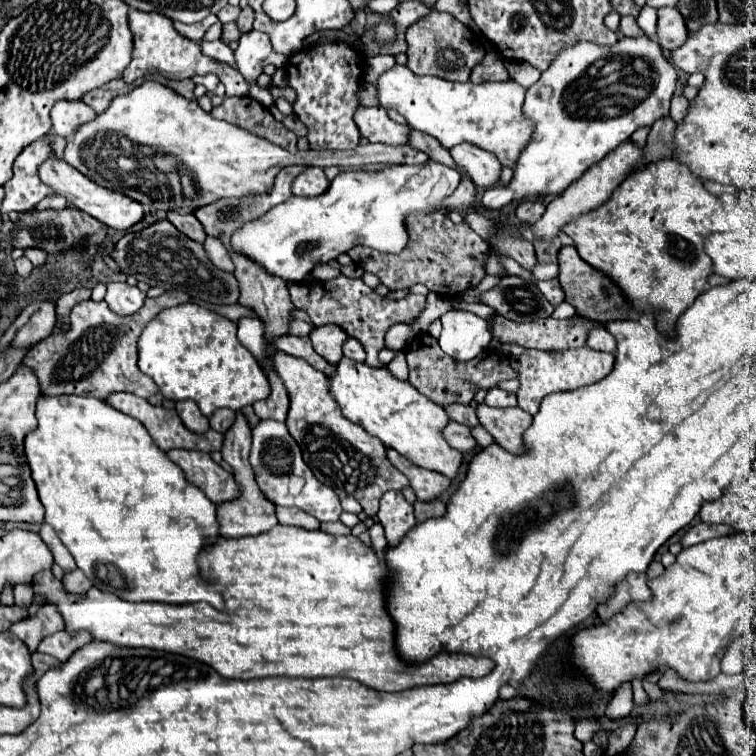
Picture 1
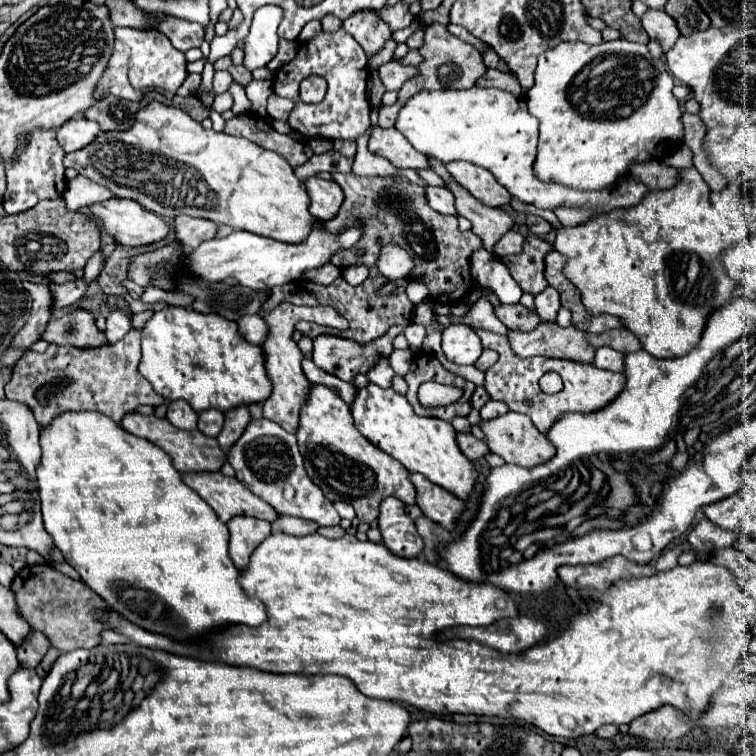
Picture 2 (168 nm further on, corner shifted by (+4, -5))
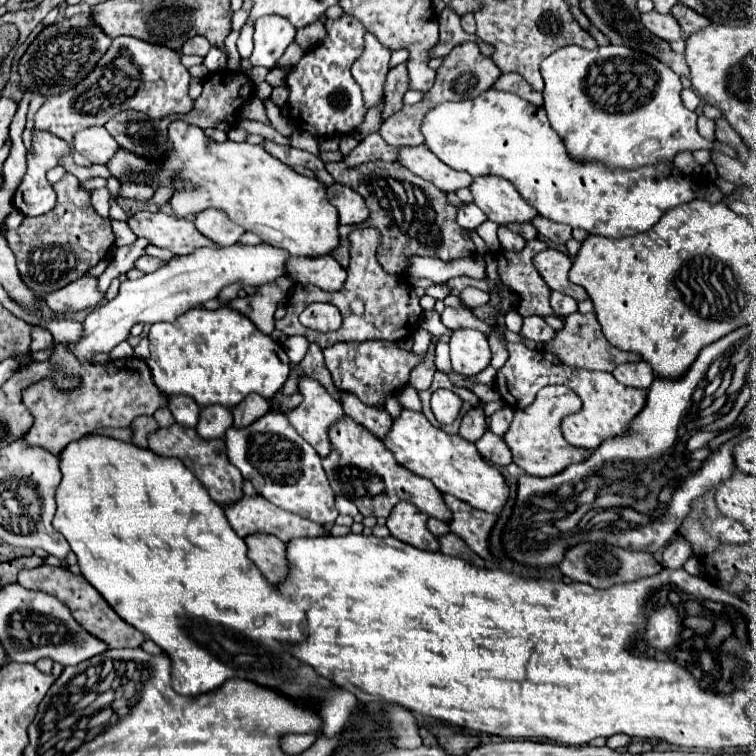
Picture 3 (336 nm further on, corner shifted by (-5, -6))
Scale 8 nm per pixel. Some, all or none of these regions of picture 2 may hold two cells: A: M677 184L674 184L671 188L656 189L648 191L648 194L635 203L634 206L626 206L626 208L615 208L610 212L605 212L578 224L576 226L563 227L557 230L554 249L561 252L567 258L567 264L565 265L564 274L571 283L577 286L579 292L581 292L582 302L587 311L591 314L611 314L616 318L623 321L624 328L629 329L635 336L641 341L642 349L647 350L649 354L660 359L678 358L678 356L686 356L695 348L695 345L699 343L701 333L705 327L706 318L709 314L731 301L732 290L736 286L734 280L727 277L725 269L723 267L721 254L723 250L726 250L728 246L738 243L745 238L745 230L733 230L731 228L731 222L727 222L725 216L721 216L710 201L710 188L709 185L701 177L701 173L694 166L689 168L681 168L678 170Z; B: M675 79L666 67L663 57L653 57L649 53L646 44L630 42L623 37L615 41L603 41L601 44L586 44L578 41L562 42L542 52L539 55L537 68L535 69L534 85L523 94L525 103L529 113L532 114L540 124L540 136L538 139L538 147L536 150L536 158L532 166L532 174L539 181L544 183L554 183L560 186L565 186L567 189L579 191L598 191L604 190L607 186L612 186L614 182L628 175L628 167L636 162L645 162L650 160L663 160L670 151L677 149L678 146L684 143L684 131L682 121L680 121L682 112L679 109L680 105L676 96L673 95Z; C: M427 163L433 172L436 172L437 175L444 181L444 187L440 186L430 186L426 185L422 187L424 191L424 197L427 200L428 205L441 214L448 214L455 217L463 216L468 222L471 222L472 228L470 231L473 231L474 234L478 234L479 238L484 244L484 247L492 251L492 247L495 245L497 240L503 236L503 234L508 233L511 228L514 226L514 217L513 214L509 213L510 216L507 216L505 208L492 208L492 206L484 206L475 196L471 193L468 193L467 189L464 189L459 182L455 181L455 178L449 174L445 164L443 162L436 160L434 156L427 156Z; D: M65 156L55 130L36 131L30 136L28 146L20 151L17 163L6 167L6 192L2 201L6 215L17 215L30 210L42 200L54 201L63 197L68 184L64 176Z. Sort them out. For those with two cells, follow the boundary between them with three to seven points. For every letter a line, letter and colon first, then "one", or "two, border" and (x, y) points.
A: one
B: one
C: two, border (444, 187), (453, 195), (453, 207), (458, 215)
D: one

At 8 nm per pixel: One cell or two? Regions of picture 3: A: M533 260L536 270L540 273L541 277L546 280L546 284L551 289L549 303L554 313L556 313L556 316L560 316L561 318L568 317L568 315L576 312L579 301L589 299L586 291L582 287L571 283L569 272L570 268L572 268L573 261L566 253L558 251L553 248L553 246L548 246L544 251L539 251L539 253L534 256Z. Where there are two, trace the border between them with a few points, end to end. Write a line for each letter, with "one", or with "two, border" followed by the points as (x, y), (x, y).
A: two, border (551, 290), (568, 294), (577, 302)

